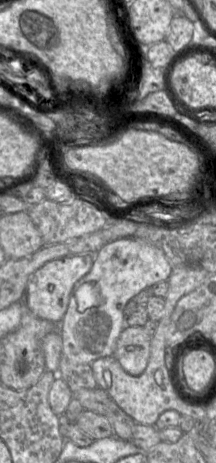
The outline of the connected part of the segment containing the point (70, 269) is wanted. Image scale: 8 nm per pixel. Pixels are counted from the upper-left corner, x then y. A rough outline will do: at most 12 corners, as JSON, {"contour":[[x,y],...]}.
{"contour":[[94,254],[46,262],[29,278],[24,304],[60,324],[74,284]]}

